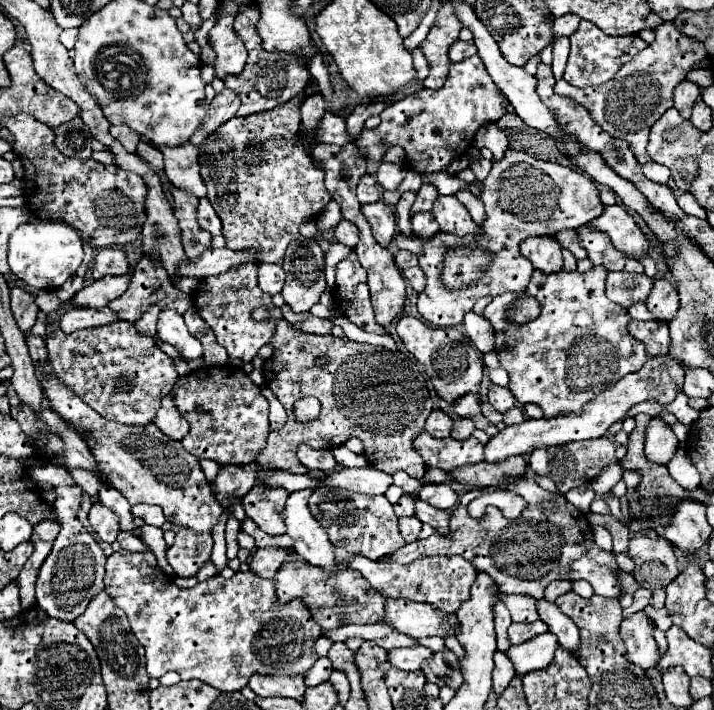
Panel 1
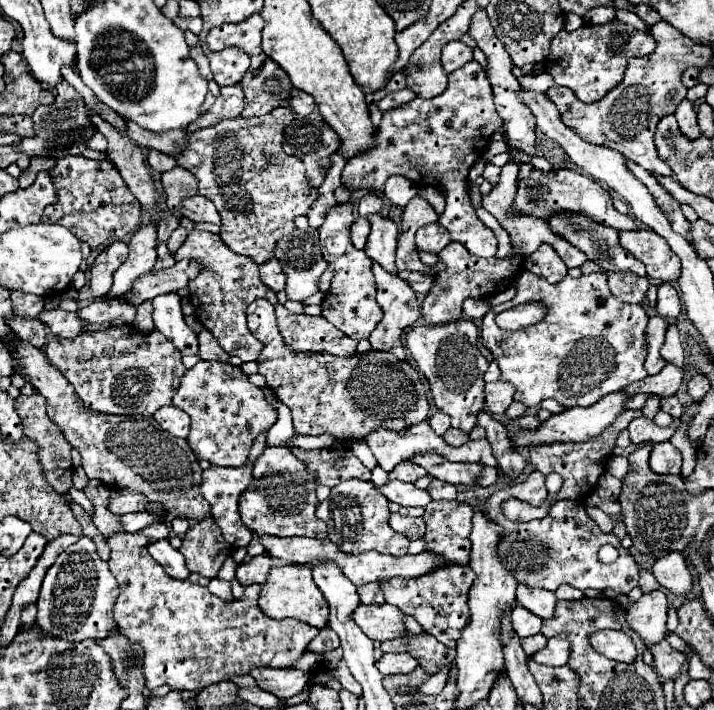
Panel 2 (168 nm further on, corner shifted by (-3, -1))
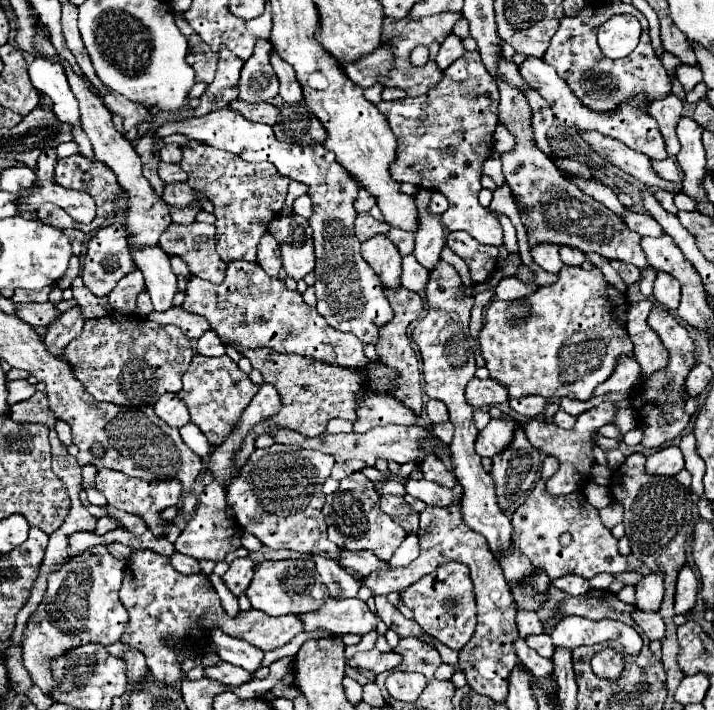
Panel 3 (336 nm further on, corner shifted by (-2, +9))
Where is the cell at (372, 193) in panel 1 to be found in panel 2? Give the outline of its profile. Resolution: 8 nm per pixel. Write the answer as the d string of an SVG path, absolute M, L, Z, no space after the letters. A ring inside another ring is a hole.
M368 192L366 196L362 196L362 200L360 200L360 216L368 216L368 214L374 214L374 212L380 212L382 210L382 206L384 206L384 202L382 202L382 198L378 196L378 194L374 194L374 192Z

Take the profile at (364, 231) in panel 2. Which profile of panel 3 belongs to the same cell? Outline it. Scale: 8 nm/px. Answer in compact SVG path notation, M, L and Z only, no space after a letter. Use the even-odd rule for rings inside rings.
M357 214L357 220L355 220L355 234L359 238L359 242L365 242L369 240L371 236L377 236L377 234L385 234L389 230L389 226L385 222L377 222L371 214Z

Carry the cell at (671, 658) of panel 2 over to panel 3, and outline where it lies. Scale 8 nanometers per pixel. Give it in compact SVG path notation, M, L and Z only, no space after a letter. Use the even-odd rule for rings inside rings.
M635 608L633 620L649 640L665 640L665 624L659 612L641 612L639 608Z

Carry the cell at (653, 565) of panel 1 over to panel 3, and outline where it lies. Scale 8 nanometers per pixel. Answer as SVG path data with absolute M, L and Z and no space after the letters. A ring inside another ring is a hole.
M683 566L677 580L675 592L675 612L677 614L691 614L697 604L697 578L689 566Z

